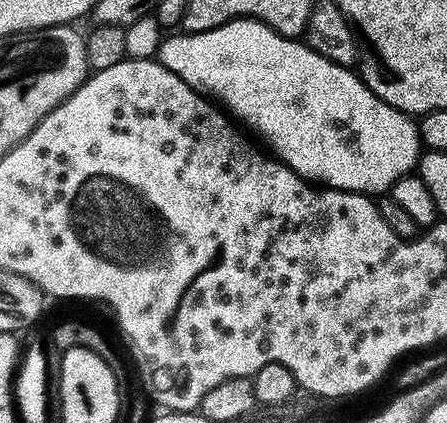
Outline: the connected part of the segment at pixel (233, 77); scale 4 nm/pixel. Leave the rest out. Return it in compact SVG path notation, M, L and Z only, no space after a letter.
M248 17L233 18L223 26L199 34L171 34L174 34L171 38L170 35L163 37L157 61L164 68L176 72L176 76L180 76L180 80L187 82L192 89L225 107L243 127L251 126L271 146L269 149L273 157L307 182L332 190L382 196L417 167L424 147L418 138L415 119L380 100L353 69L338 66L320 56L305 41L285 38L271 26Z

